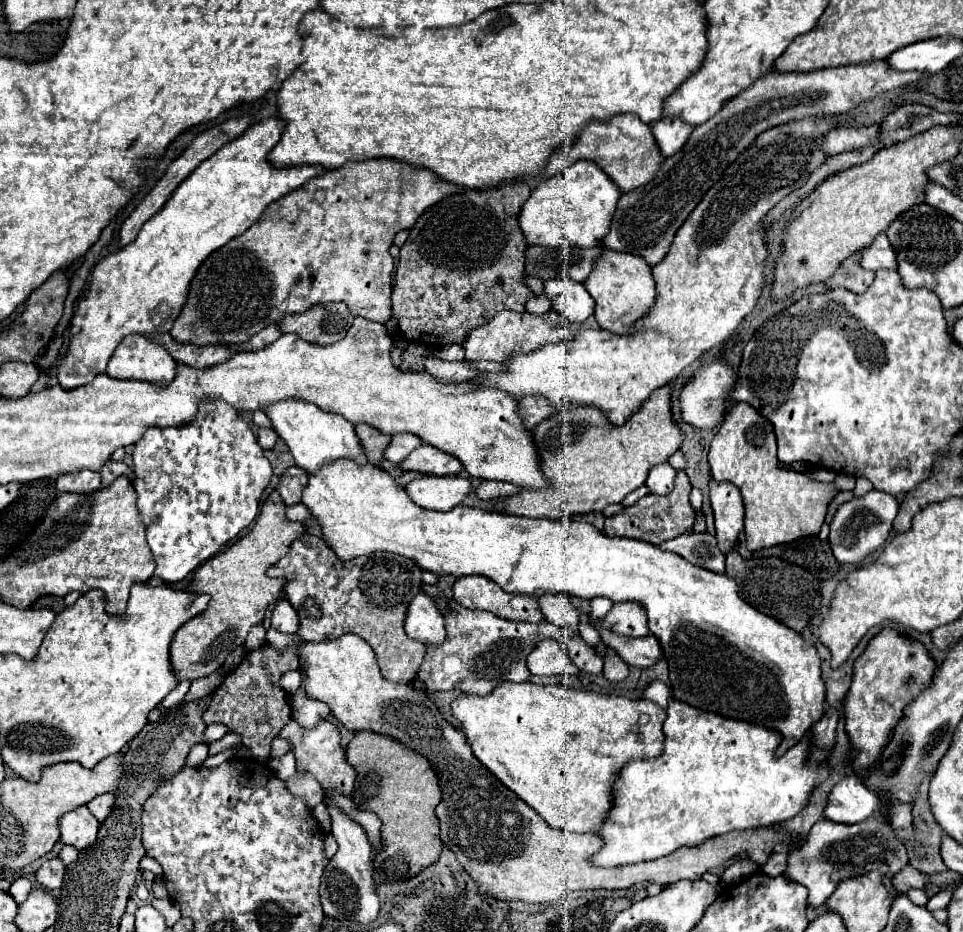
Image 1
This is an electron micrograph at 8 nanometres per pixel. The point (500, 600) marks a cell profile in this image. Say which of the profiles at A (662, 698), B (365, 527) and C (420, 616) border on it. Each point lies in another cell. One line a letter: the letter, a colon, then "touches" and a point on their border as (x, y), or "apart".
A: apart
B: touches (497, 584)
C: apart

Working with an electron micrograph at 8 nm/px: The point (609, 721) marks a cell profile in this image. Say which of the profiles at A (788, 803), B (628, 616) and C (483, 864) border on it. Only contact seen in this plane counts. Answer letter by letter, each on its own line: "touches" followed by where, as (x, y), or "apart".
A: touches (630, 761)
B: apart
C: touches (515, 793)

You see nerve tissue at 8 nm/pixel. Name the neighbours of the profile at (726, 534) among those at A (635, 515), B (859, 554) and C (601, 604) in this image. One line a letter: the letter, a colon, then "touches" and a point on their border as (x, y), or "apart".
A: apart
B: apart
C: apart

